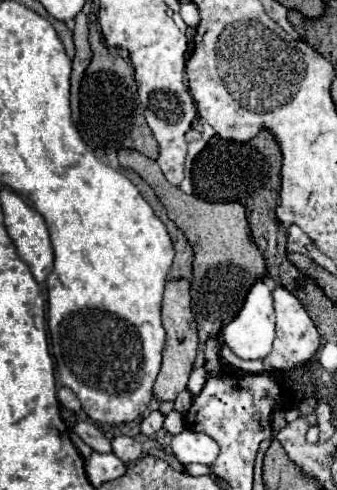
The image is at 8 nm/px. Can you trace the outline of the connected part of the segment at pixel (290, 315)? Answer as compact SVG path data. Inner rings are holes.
M284 287L274 289L274 311L276 311L276 339L270 355L264 359L264 371L288 371L292 367L300 367L318 351L320 347L320 335L316 331L316 325L312 323L308 311L300 305L300 301L288 293Z

